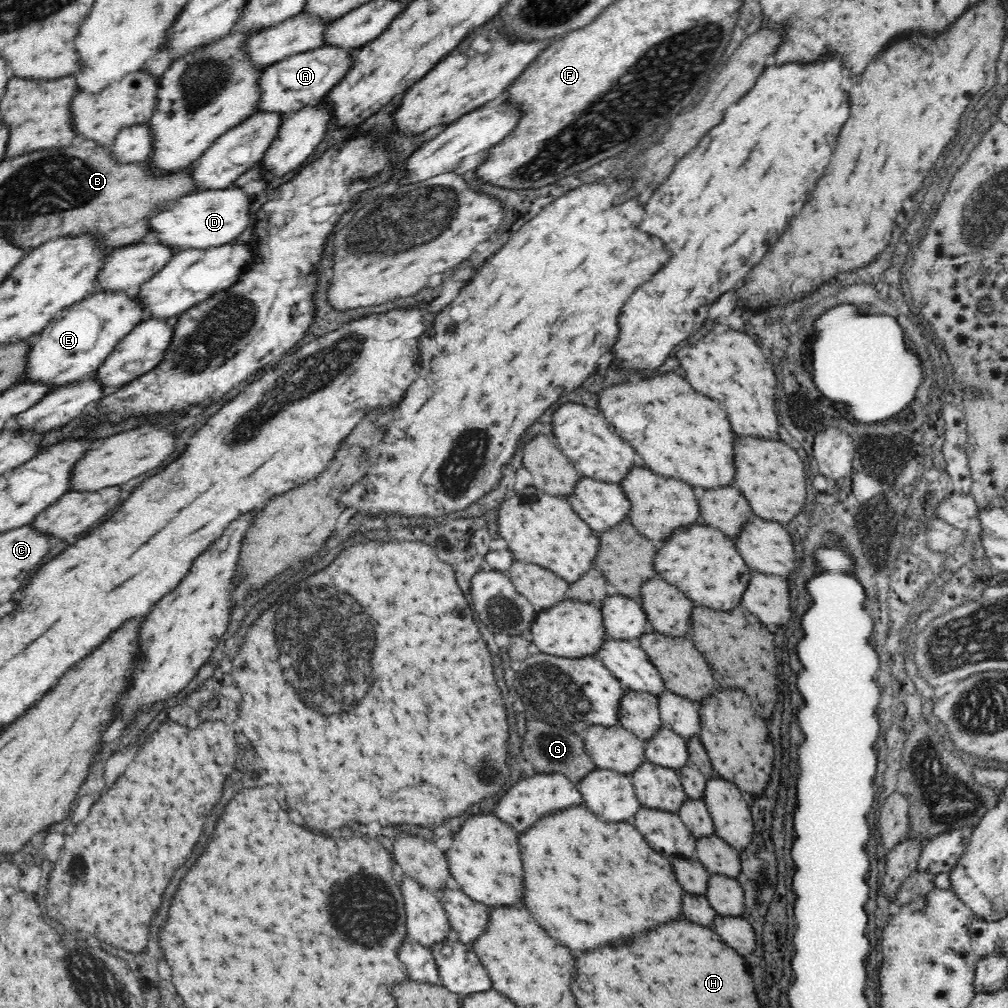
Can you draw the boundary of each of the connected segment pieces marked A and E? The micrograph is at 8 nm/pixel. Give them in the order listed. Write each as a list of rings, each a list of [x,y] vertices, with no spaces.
[[[322,46],[266,67],[258,78],[260,98],[254,113],[280,113],[282,118],[286,118],[305,106],[320,102],[334,88],[334,84],[348,73],[350,52],[350,49]]]
[[[93,292],[84,300],[72,304],[55,316],[54,320],[48,323],[42,332],[39,332],[30,340],[30,348],[26,354],[26,364],[24,372],[18,376],[18,382],[10,388],[20,383],[42,383],[50,390],[60,388],[64,385],[80,380],[86,374],[94,374],[96,368],[108,358],[108,354],[114,350],[116,344],[120,342],[138,324],[145,319],[144,309],[138,305],[138,301],[130,292],[126,293],[102,293]]]

